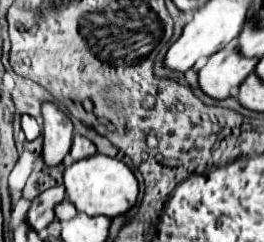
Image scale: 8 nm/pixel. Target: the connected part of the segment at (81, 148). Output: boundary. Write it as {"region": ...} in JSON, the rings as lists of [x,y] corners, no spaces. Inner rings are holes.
{"region":[[[76,134],[74,142],[72,142],[72,150],[70,150],[70,162],[84,160],[84,158],[88,158],[94,152],[96,152],[96,146],[88,138],[82,138],[82,136]]]}

